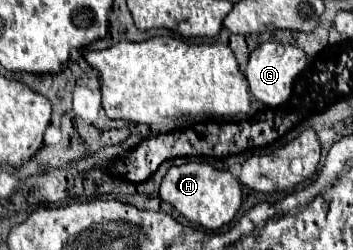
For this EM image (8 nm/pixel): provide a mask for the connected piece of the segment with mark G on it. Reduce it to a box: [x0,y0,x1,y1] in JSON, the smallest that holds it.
[245,42,307,108]

